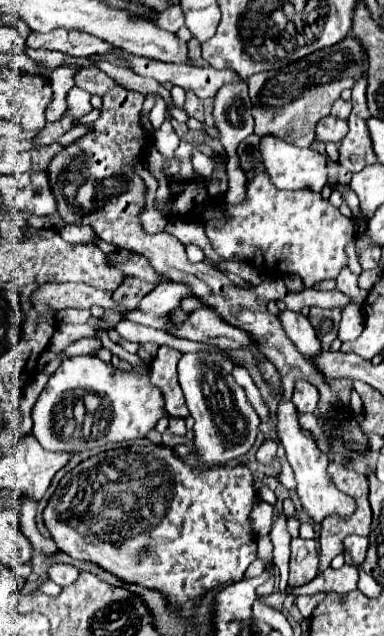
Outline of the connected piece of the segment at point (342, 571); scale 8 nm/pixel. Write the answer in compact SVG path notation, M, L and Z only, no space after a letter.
M343 566L339 570L333 570L333 568L327 568L325 572L321 572L315 580L311 580L309 584L303 584L303 586L297 586L297 588L291 588L287 586L281 594L283 598L293 594L293 596L313 596L317 592L337 592L337 594L347 594L347 592L353 592L357 590L357 580L359 580L359 572L355 566Z

